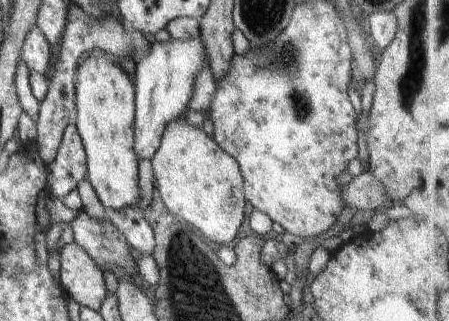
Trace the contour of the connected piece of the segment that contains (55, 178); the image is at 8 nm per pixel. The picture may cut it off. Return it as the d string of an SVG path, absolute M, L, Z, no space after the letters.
M76 124L66 127L56 159L47 168L50 191L58 198L66 197L87 179L87 155Z

